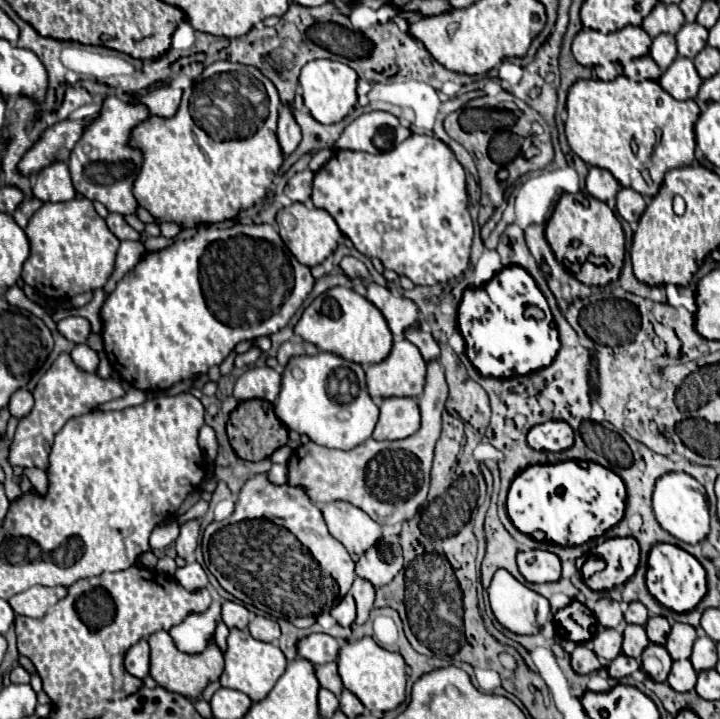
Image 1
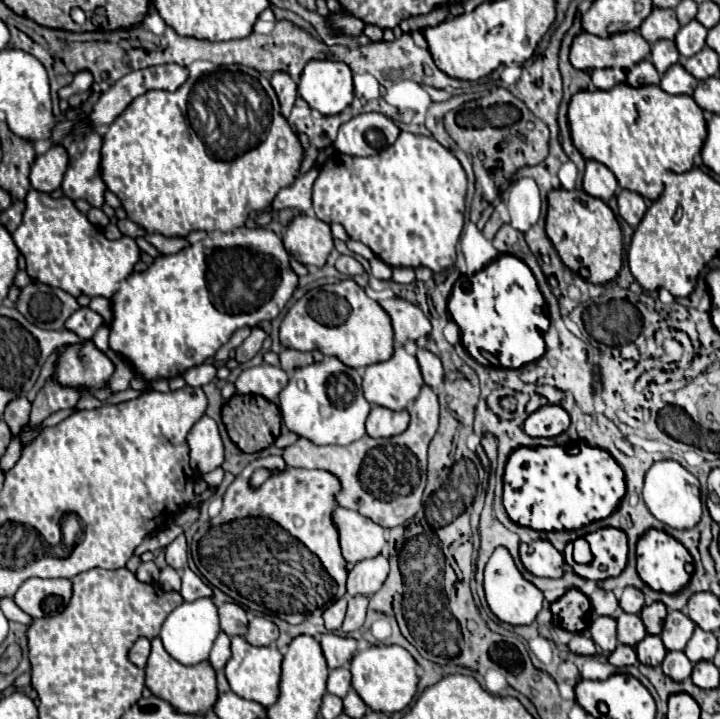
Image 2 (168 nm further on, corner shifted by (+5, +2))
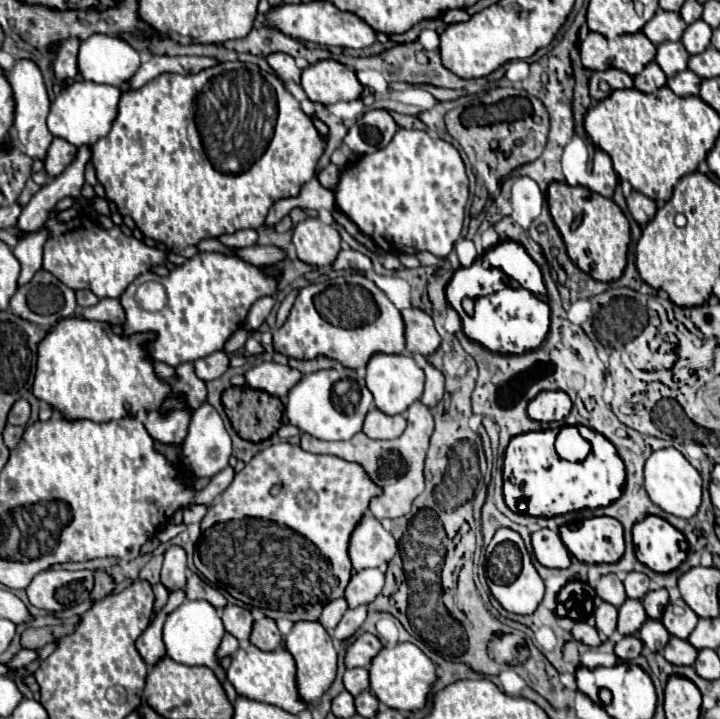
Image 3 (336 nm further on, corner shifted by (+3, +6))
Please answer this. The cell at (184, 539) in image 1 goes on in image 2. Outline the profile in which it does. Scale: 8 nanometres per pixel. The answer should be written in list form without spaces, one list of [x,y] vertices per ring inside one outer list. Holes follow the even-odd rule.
[[[184,534],[178,536],[172,544],[168,544],[164,552],[166,552],[168,566],[172,566],[174,570],[182,570],[186,566],[186,558],[188,558],[188,548],[186,548]]]

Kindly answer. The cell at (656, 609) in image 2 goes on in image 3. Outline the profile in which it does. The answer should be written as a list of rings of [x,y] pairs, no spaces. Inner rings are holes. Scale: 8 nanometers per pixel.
[[[666,590],[648,592],[646,598],[642,598],[642,604],[644,604],[644,610],[646,610],[648,618],[660,620],[662,618],[662,612],[664,612],[664,608],[668,604],[668,592]]]

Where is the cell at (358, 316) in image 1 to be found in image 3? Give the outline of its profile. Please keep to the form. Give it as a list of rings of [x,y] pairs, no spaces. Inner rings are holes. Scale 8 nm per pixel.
[[[346,274],[332,282],[302,288],[282,328],[274,330],[276,352],[288,358],[316,358],[320,354],[358,370],[374,354],[404,352],[404,322],[400,310],[362,274]]]

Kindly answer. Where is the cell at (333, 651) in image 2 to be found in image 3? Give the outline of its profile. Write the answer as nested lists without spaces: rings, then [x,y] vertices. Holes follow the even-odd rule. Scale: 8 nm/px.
[[[360,634],[346,650],[344,654],[344,664],[346,668],[358,668],[358,666],[370,666],[370,658],[374,658],[374,654],[378,654],[378,650],[382,648],[380,640],[374,634]]]

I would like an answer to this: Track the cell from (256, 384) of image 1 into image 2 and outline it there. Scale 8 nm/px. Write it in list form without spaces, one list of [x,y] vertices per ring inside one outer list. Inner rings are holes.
[[[260,364],[254,368],[246,368],[238,380],[236,390],[240,394],[260,394],[270,402],[276,402],[280,390],[288,384],[288,374],[280,366]]]

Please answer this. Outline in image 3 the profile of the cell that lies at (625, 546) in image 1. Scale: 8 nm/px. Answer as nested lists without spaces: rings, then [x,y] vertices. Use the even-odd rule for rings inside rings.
[[[590,518],[578,530],[560,528],[568,552],[584,564],[614,564],[624,554],[624,530],[616,518]]]

